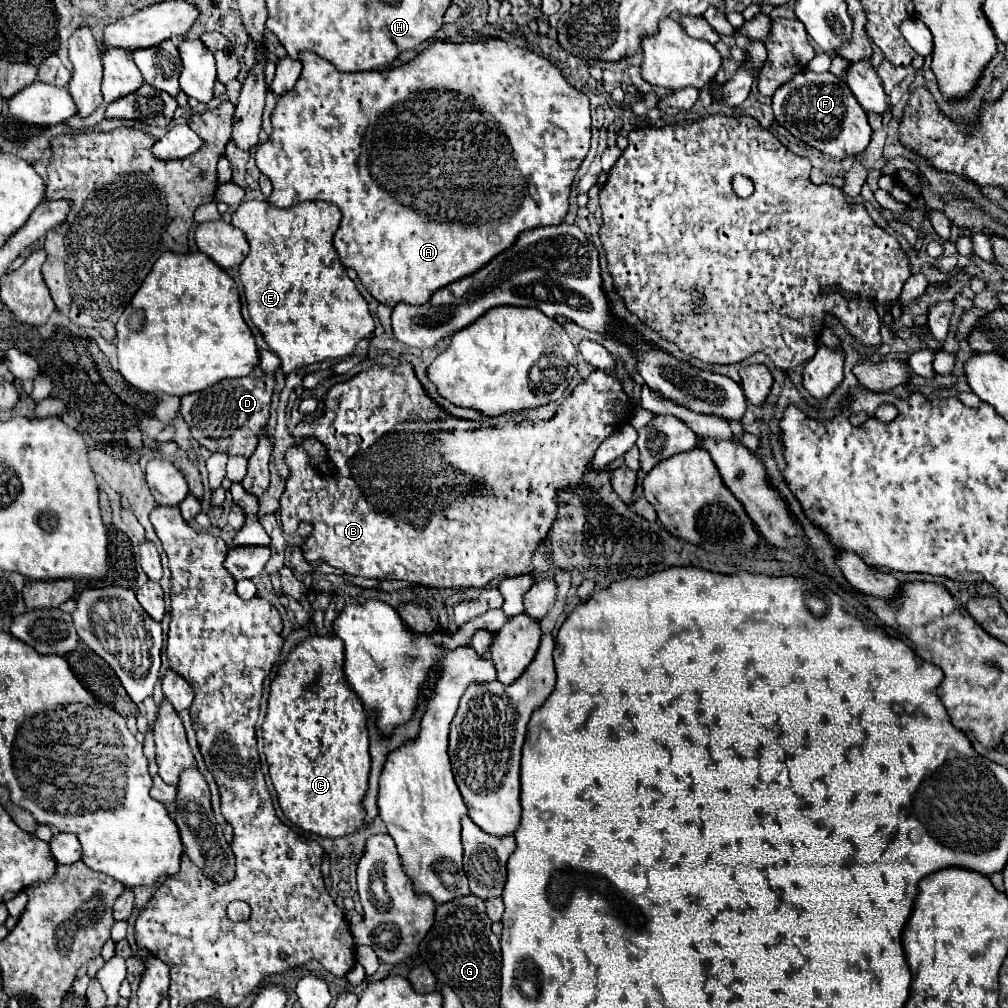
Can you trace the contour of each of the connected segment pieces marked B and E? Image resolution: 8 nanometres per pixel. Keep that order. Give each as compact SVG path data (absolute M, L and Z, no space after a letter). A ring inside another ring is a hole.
M616 360L616 372L618 372L616 378L612 378L610 374L606 374L602 370L592 372L590 378L584 380L582 384L578 384L572 390L572 394L564 400L564 404L560 404L556 416L546 420L546 422L536 422L536 424L526 422L522 426L506 426L506 428L478 428L478 424L468 422L468 420L456 420L438 408L424 394L422 384L414 376L414 370L410 364L400 364L396 368L372 366L366 372L352 378L350 382L340 382L340 384L332 386L326 400L324 400L324 404L326 404L324 414L320 418L312 420L312 436L326 446L332 474L318 474L316 468L306 468L306 464L304 464L304 468L296 468L290 462L292 458L286 456L286 462L290 464L290 468L294 472L290 472L290 476L286 480L286 488L282 492L282 502L280 502L280 514L284 518L306 520L314 526L310 536L300 546L306 562L314 562L320 558L326 564L340 568L344 574L350 574L350 576L376 578L376 580L394 578L394 580L406 580L406 582L426 584L426 586L434 586L434 588L468 588L468 586L484 588L496 576L530 574L532 572L532 554L556 518L556 510L558 510L556 492L568 484L576 484L578 480L582 480L582 472L588 468L588 462L592 460L592 456L594 456L596 448L602 444L602 440L606 436L610 436L616 428L620 428L624 422L628 422L632 418L632 412L636 410L632 400L622 390L622 378L628 378L628 374L626 374L620 360ZM372 420L378 420L382 424L374 426ZM407 420L439 422L440 426L436 430L436 428L432 428L432 424L424 424L424 432L420 432L420 424L398 424ZM384 422L390 422L394 426L384 424Z
M252 200L252 202L242 202L236 212L232 214L232 224L236 228L240 228L244 234L246 234L246 240L250 244L250 252L248 256L244 258L244 262L240 264L240 280L244 284L244 292L246 292L246 300L248 300L248 312L250 312L250 318L254 322L254 326L264 334L264 340L268 342L268 346L272 348L272 352L282 360L282 372L288 376L292 370L296 368L302 368L302 366L310 366L310 364L316 364L316 362L324 362L328 358L346 358L348 354L352 354L354 346L370 336L374 332L374 320L368 312L368 304L366 300L362 298L362 294L356 290L354 282L346 276L346 268L340 264L338 260L338 252L332 244L332 236L334 232L338 230L338 224L340 224L340 210L334 208L334 204L328 204L328 202L300 202L296 206L290 206L290 208L276 208L272 206L270 202L266 200Z

